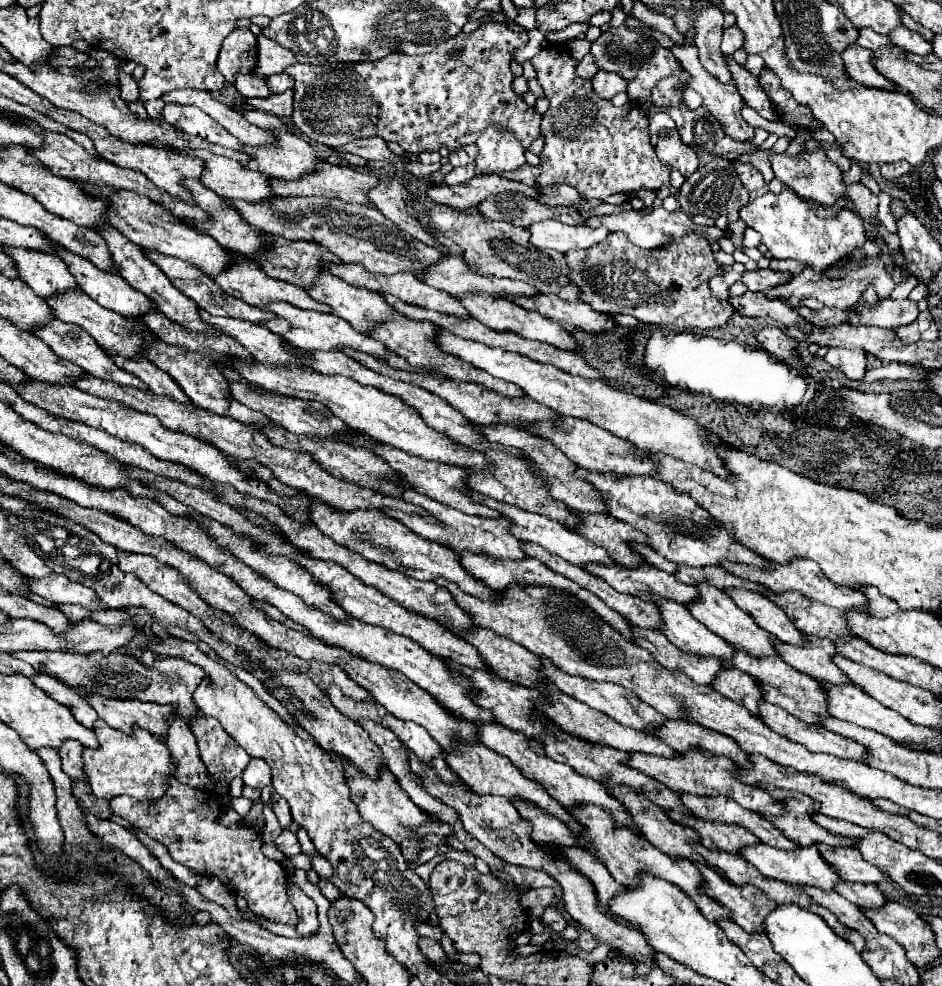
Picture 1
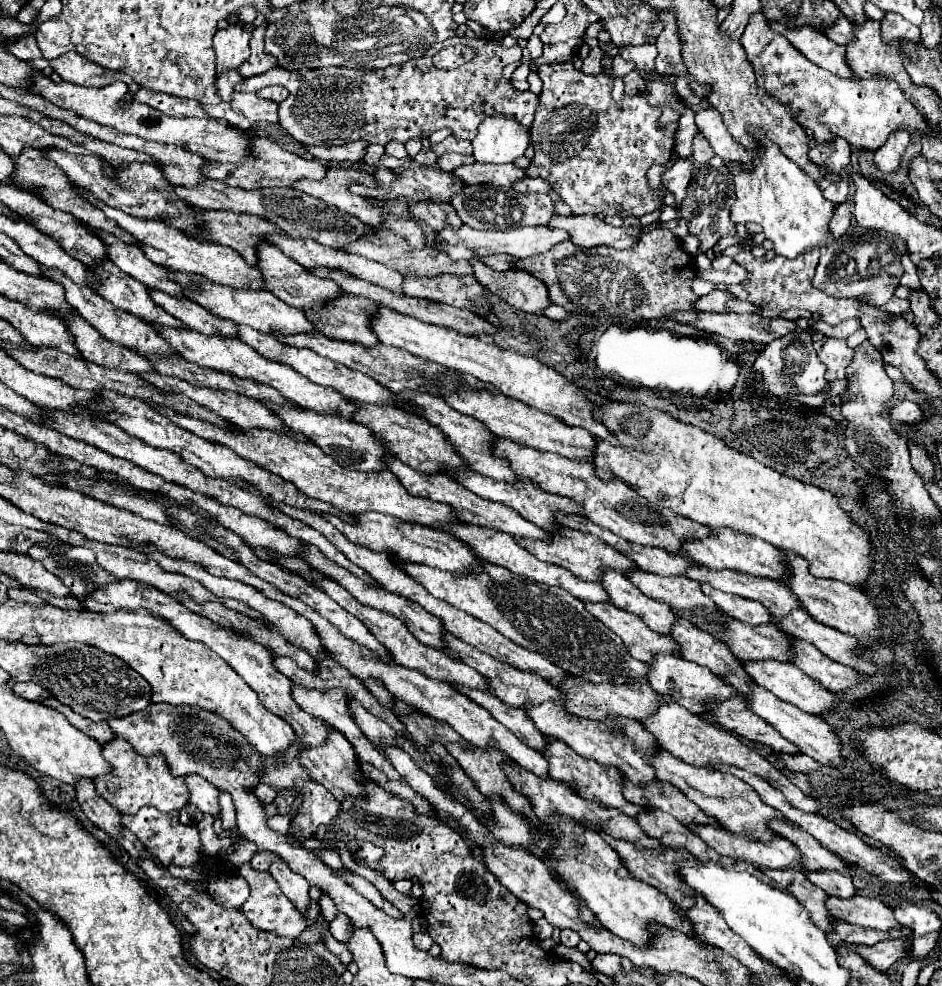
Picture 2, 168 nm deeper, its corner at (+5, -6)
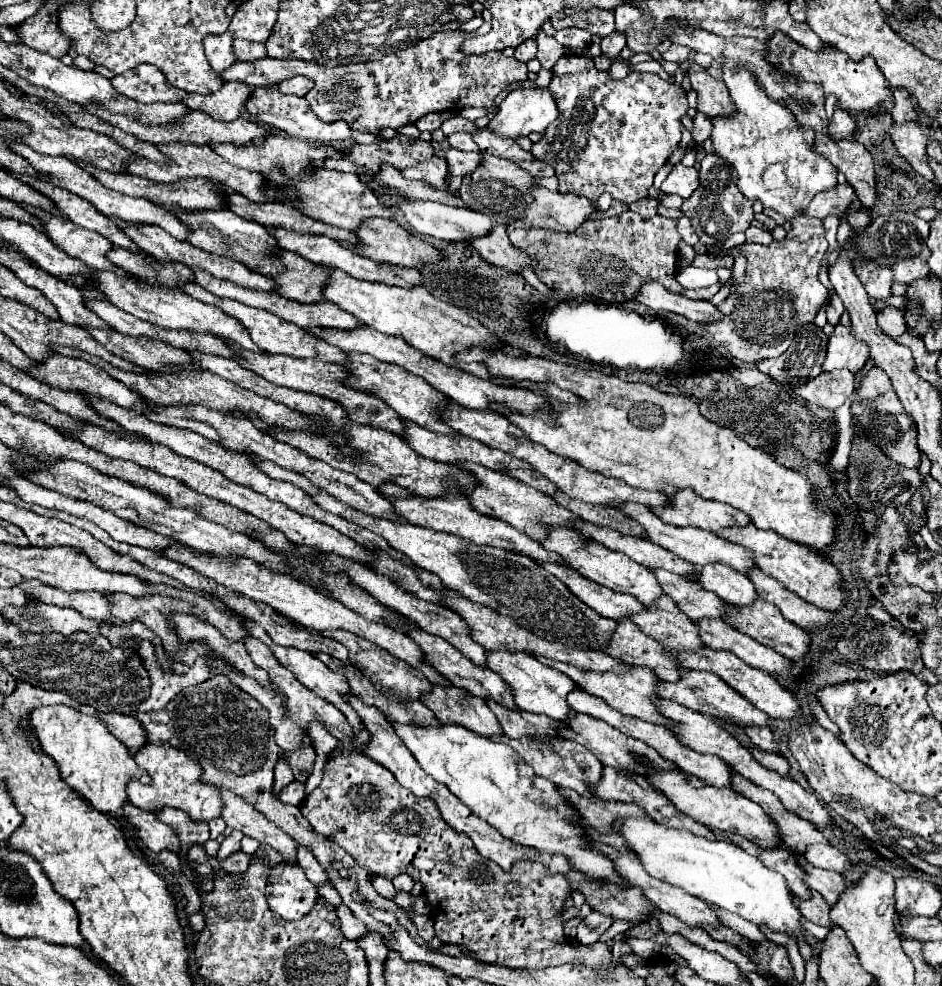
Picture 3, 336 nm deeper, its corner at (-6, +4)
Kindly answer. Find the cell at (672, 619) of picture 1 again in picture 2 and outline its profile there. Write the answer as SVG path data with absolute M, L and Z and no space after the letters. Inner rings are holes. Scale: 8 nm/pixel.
M607 570L603 576L603 588L611 598L611 604L639 616L653 632L671 636L671 624L677 620L667 604L659 604L635 588L621 572Z

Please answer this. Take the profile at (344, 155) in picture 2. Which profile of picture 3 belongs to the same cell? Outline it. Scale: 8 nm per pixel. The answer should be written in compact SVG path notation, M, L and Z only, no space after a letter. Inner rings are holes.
M278 84L274 86L258 86L250 92L250 102L246 102L246 110L248 114L252 114L254 118L258 118L258 122L274 126L278 130L284 130L286 134L294 136L294 138L306 138L306 140L316 140L322 144L328 142L344 142L350 138L350 126L346 126L346 122L322 122L308 106L306 98L298 98L298 96L288 96L282 94L278 90Z

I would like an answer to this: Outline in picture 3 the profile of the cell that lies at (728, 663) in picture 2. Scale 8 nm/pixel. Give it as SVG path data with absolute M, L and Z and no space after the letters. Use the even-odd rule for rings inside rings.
M662 594L654 606L646 606L642 614L630 614L630 620L666 648L694 650L702 646L694 622L690 622L690 618L686 618L686 614L682 614L666 594Z

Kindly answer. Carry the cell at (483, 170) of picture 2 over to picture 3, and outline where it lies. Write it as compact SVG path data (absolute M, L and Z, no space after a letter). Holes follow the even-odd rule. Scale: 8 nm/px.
M448 150L446 154L446 162L448 162L448 184L452 190L458 190L462 184L462 178L466 174L470 174L470 170L474 170L480 162L482 162L482 154L480 152L462 152L462 150Z

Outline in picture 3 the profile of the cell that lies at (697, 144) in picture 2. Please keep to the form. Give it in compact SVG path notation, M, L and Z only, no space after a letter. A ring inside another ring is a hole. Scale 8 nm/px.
M696 114L694 118L692 118L692 138L694 138L694 142L698 142L698 144L702 144L704 140L708 140L710 138L710 132L712 132L712 120L706 116L706 114Z

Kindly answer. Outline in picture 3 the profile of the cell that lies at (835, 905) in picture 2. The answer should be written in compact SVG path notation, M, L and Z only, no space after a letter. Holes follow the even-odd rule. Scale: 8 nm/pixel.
M794 854L794 856L802 862L802 868L806 868L806 886L810 886L812 890L820 892L822 898L830 906L834 906L836 900L840 898L840 894L844 892L844 888L850 886L850 882L846 882L838 872L830 872L830 870L822 870L822 868L810 866L804 860L804 854Z

